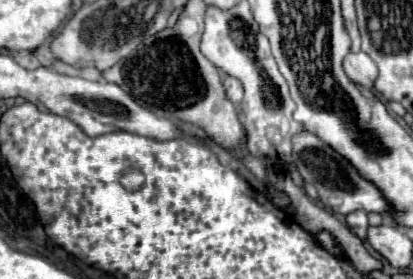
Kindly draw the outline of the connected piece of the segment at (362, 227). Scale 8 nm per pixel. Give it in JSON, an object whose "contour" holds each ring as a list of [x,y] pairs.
{"contour":[[[356,210],[352,214],[346,216],[346,224],[350,226],[350,230],[358,236],[358,238],[366,238],[366,232],[368,232],[368,218],[366,218],[366,212],[364,210]]]}

